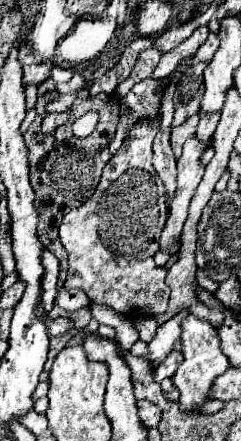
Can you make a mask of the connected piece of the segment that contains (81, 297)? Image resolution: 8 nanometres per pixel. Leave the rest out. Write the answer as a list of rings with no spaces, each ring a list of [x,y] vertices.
[[[60,289],[56,305],[60,305],[66,311],[76,311],[76,309],[80,309],[84,305],[90,305],[90,301],[88,301],[86,294],[79,289]]]

